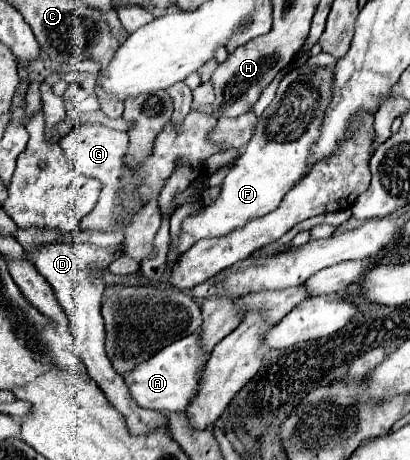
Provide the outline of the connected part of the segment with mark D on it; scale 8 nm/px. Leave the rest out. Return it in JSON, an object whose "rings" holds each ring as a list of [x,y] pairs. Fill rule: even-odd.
{"rings":[[[82,242],[50,244],[50,246],[42,246],[42,248],[36,248],[36,250],[30,252],[36,270],[50,282],[50,286],[54,288],[54,294],[58,298],[58,304],[68,314],[76,352],[78,352],[80,360],[84,362],[84,366],[88,368],[90,378],[94,378],[94,382],[104,392],[106,400],[126,418],[126,428],[130,430],[130,434],[148,434],[150,430],[158,430],[158,426],[166,426],[166,418],[156,410],[142,410],[134,402],[134,398],[130,398],[130,390],[128,390],[124,378],[114,372],[110,360],[106,358],[106,352],[104,352],[104,320],[102,320],[102,314],[100,314],[102,294],[106,290],[106,284],[96,278],[98,270],[94,270],[94,272],[86,270],[86,266],[106,268],[120,254],[122,254],[122,246],[98,248],[98,246],[82,244]]]}

